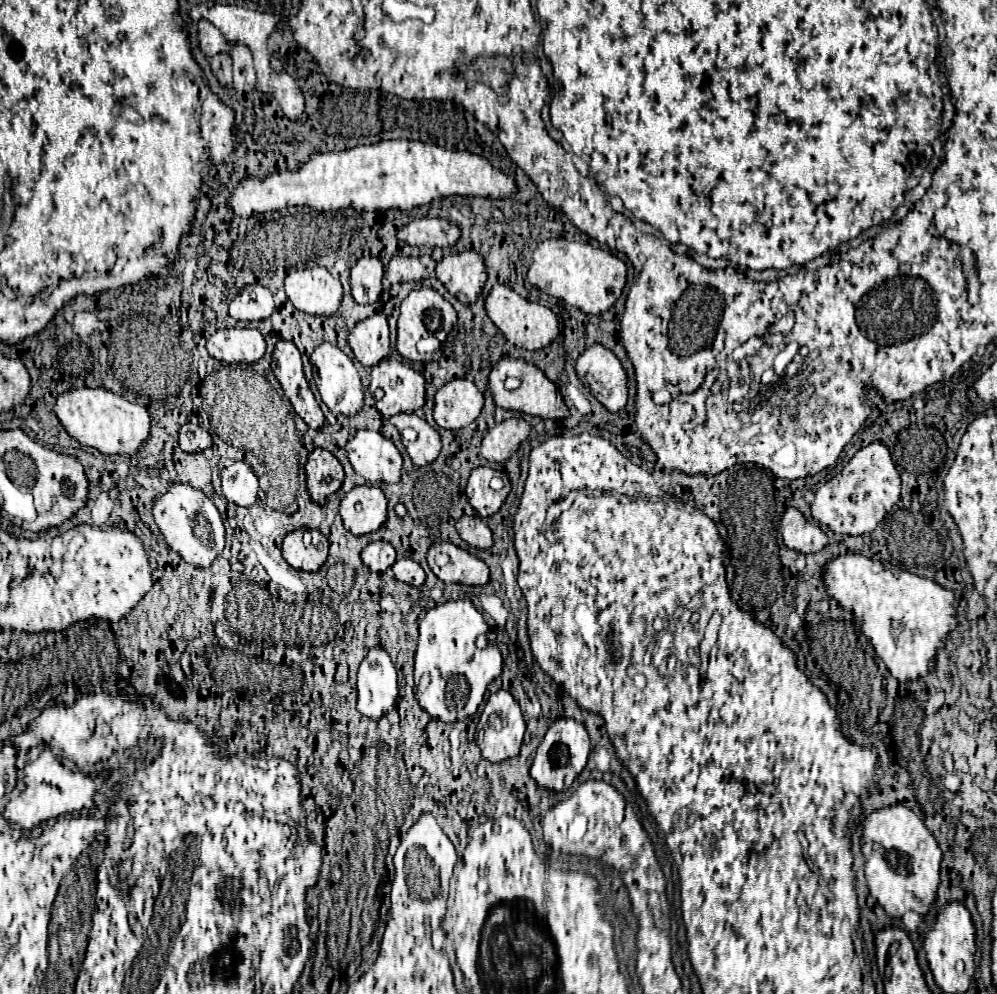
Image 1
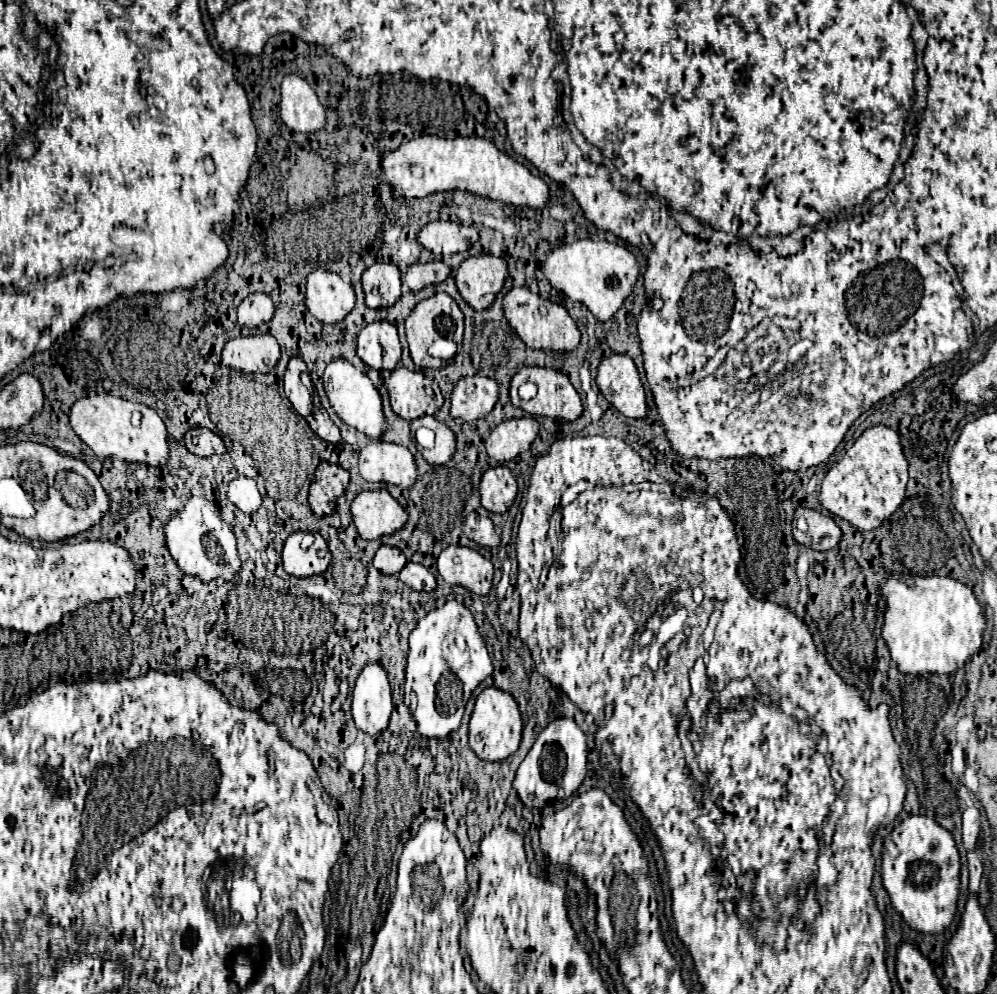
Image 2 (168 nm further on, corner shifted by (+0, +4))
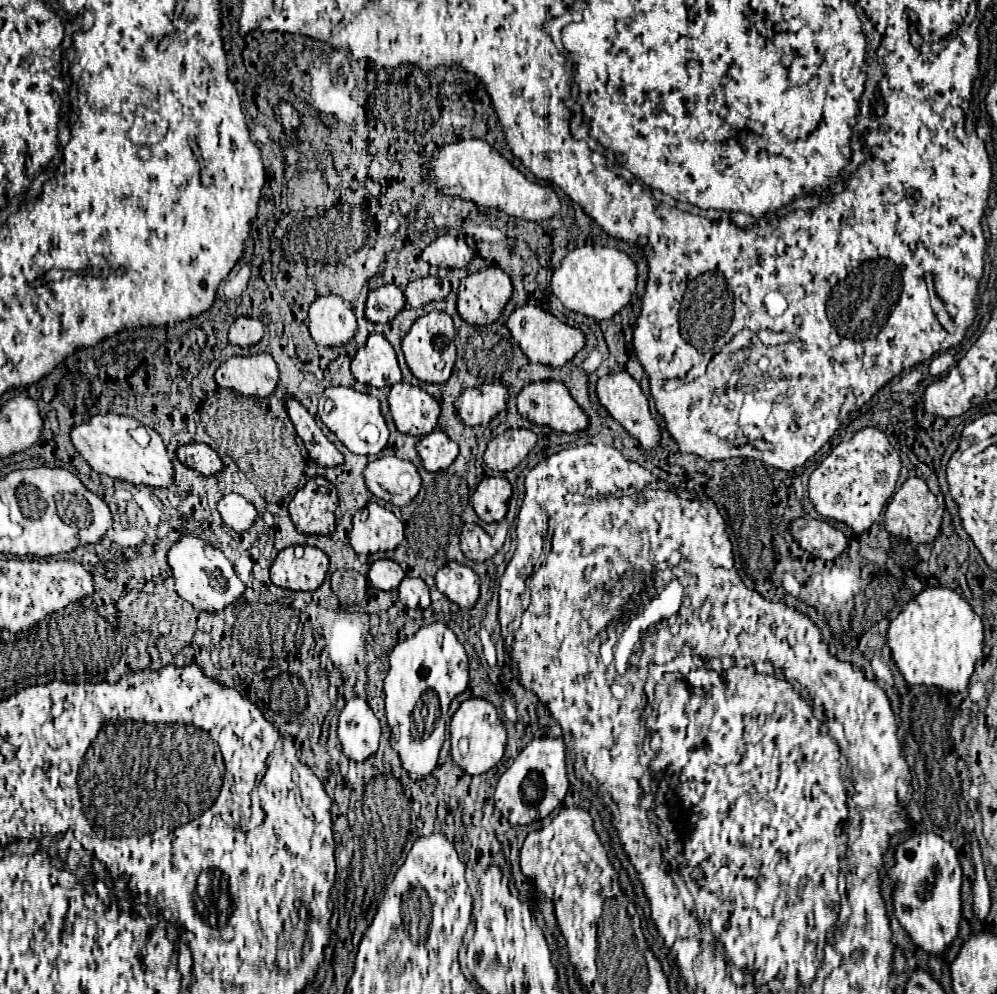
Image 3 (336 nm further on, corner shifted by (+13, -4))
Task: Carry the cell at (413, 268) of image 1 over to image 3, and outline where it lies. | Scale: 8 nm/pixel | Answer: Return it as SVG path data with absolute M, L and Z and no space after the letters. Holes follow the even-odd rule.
M425 276L407 284L405 298L407 298L407 304L411 304L413 308L421 308L433 300L445 300L449 290L451 290L451 284L447 278Z

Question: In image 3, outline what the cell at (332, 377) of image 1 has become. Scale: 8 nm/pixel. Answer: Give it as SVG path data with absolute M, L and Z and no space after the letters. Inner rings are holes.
M339 386L339 388L327 388L323 392L323 398L331 398L337 404L337 408L331 414L325 414L319 408L319 418L343 442L343 446L349 452L363 454L363 456L375 456L375 454L379 454L387 446L389 428L385 424L379 400L375 396L357 392L355 388L343 388L343 386Z

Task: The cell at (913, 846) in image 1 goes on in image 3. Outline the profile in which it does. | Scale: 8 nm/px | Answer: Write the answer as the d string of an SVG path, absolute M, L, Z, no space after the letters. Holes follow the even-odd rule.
M933 832L915 834L895 852L895 866L889 870L893 880L895 916L909 932L911 940L929 954L941 954L957 938L961 924L961 884L963 872L957 850Z

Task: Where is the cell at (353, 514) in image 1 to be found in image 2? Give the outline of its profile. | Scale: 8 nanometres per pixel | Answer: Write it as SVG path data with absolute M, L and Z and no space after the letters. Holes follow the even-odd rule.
M384 488L360 492L354 498L350 512L356 530L364 540L388 536L406 522L404 508L400 508L400 504Z

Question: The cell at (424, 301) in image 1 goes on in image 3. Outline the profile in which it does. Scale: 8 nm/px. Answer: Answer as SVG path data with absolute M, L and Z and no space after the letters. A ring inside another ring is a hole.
M429 312L429 314L425 314L425 316L415 320L411 330L403 338L403 352L405 352L407 366L411 368L411 372L421 382L443 384L443 382L449 380L453 364L455 364L455 344L453 344L453 338L455 338L453 320L445 312Z

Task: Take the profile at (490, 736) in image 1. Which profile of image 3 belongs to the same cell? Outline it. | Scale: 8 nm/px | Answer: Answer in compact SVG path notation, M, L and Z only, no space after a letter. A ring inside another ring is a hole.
M469 698L465 700L459 710L451 718L451 756L453 762L465 770L467 774L483 774L491 770L501 758L505 750L505 728L497 716L497 710L491 702L483 698Z

